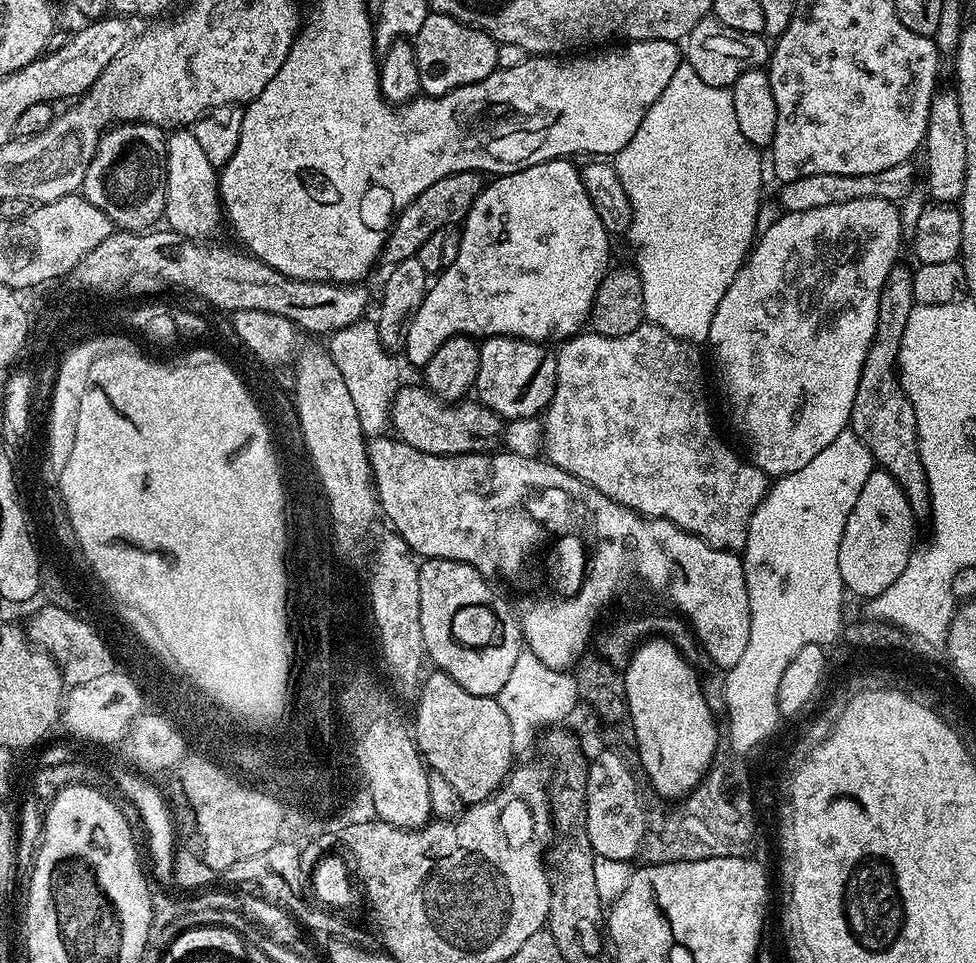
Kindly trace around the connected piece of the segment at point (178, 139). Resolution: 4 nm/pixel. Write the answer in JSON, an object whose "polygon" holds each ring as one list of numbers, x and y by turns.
{"polygon":[[176,130,166,139,166,206,163,219,168,220,167,227,174,232,181,232,191,240,207,241,208,236,216,232,216,227,222,224,222,205,220,203,220,182,218,170,206,158,198,138,190,130]]}

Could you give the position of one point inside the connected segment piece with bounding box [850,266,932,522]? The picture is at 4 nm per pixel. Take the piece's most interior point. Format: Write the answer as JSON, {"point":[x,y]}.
{"point":[883,419]}

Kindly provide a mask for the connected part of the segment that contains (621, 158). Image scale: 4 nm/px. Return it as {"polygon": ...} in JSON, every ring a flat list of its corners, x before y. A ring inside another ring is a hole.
{"polygon":[[681,62,678,70,674,70,674,78,670,78,670,86,662,90,658,102,650,106,644,115,644,124,634,130,634,138,622,146,622,150,615,157,614,167,618,178,622,182,622,190,626,190,626,198,630,198,632,207,632,221,626,233,627,239,632,239,636,247,636,260,638,271,642,278,642,294,644,295,644,314,651,323,662,326,670,334,674,334,680,340,693,342,707,341,710,334,710,322,714,322,714,314,718,310,718,302,722,302,722,294,734,282,738,270,744,265,748,253,754,247,754,241,758,236,756,219,760,216,760,191,764,188,764,172,766,176,766,164,760,161,761,149,754,147,742,134,738,126,738,117,734,115,734,98,731,91,718,86,710,86,710,82,702,82,694,74,694,70,687,62]]}

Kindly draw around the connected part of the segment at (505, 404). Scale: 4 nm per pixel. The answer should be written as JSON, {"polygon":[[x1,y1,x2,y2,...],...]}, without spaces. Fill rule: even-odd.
{"polygon":[[489,336,480,344,478,374,474,396,479,403,496,413,501,421,531,420,547,409,556,389,556,352,547,343,522,340,519,336]]}

